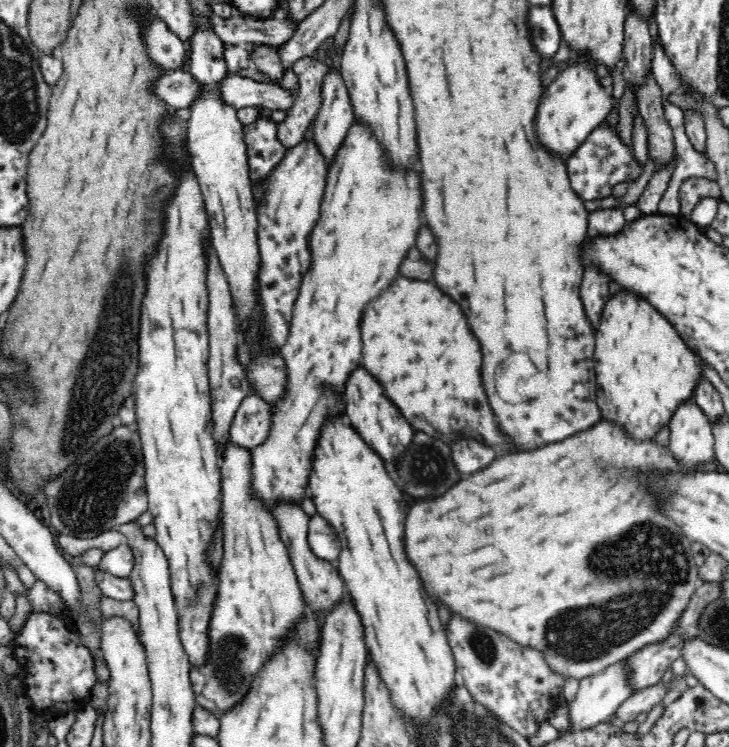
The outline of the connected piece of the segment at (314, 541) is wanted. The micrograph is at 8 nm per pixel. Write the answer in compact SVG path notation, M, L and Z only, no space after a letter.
M322 515L311 516L307 539L309 547L318 558L336 564L341 551L341 543L333 526Z

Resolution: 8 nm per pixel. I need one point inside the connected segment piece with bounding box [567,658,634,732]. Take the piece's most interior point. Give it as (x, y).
(599, 697)

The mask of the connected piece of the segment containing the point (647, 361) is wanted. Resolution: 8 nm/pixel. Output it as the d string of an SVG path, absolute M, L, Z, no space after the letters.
M625 290L612 295L602 308L595 333L596 402L601 418L621 426L636 442L654 440L676 408L693 398L702 367L674 325L645 298Z

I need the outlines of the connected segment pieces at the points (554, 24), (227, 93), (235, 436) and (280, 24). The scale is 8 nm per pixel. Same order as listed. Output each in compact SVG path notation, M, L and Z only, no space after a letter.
M531 5L527 12L530 40L542 60L550 59L560 48L561 28L550 6Z
M228 74L219 84L221 99L236 110L244 107L284 110L291 108L294 97L282 89L278 82L257 79L251 74Z
M250 393L241 402L229 428L229 440L240 448L260 446L268 437L272 407L262 397Z
M210 15L209 28L224 44L238 44L249 47L253 44L278 46L293 35L297 27L294 19L250 19L233 15L222 18Z

